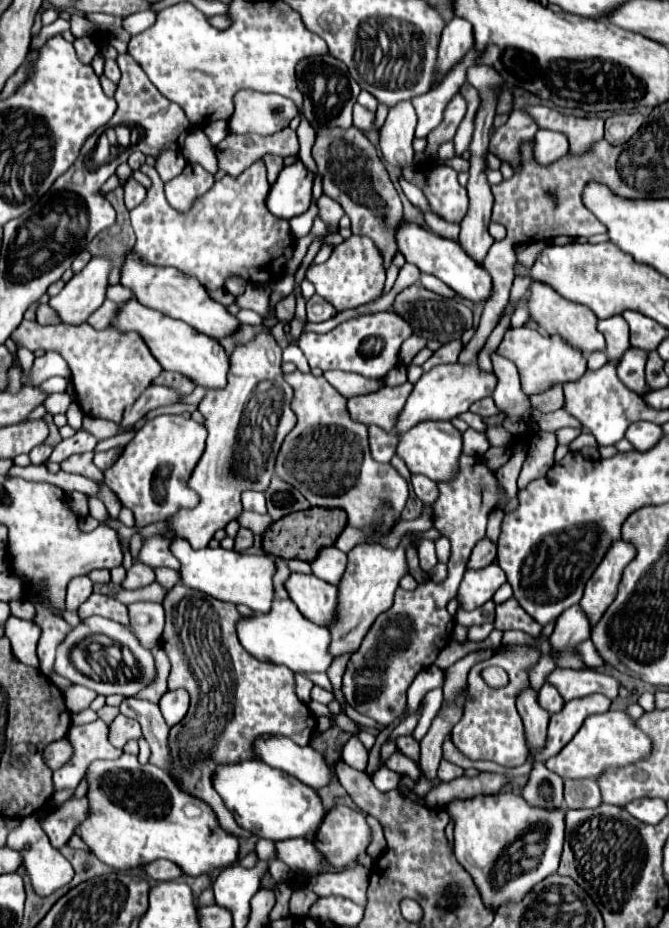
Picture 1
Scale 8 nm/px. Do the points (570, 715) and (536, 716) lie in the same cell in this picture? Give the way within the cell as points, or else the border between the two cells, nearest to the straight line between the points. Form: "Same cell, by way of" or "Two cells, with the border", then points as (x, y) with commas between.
Two cells, with the border (530, 756), (532, 756), (538, 749), (541, 749), (544, 746), (546, 733), (550, 722), (550, 715)

